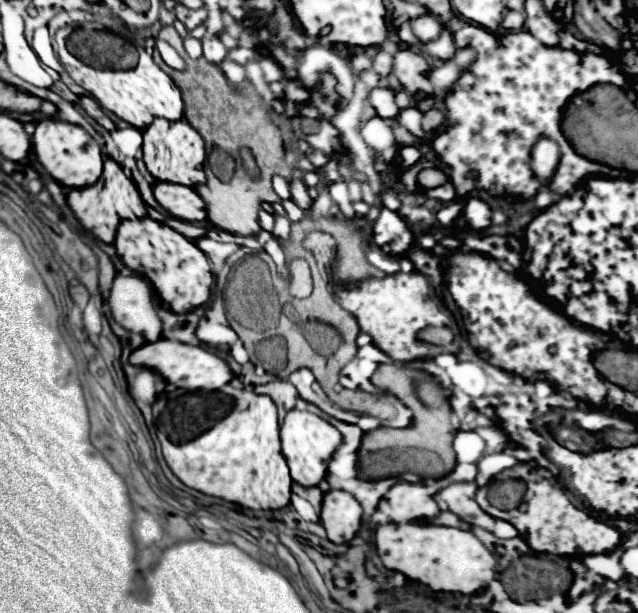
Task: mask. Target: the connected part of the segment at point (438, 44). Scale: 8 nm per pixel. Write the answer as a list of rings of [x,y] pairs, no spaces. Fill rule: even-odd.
[[[447,33],[447,37],[443,37],[443,39],[437,39],[437,41],[427,43],[427,47],[437,49],[437,59],[451,59],[451,57],[455,55],[455,51],[457,51],[453,39],[449,39],[449,33]]]

